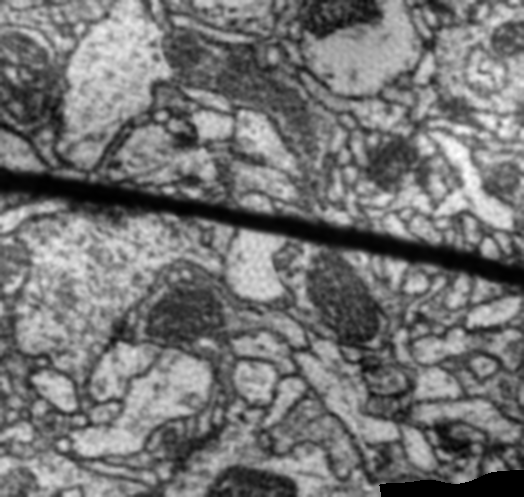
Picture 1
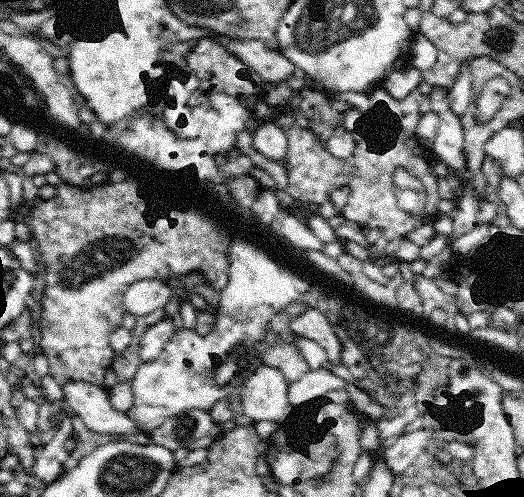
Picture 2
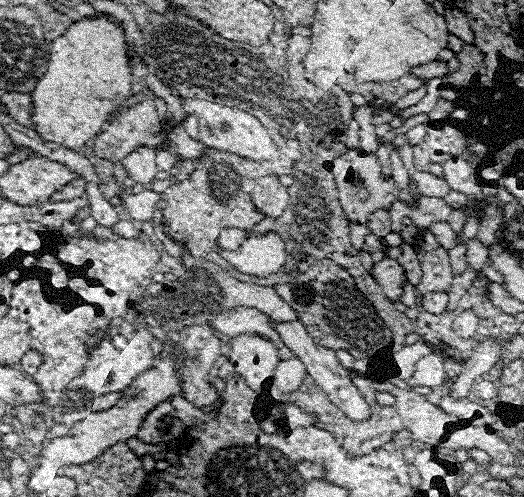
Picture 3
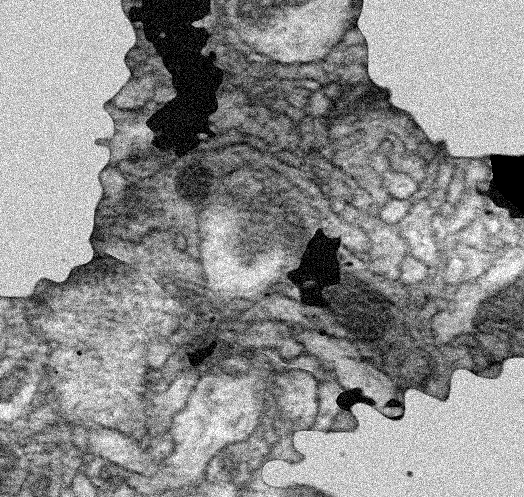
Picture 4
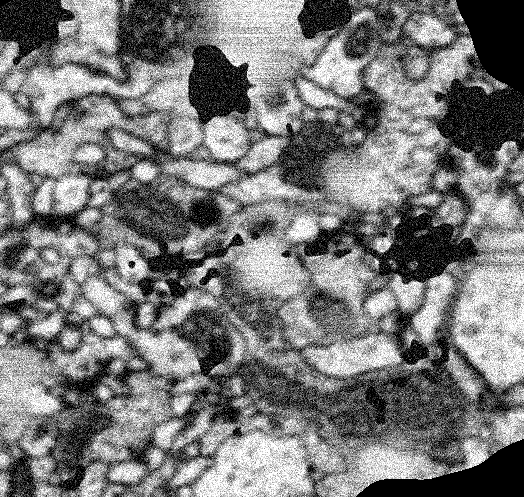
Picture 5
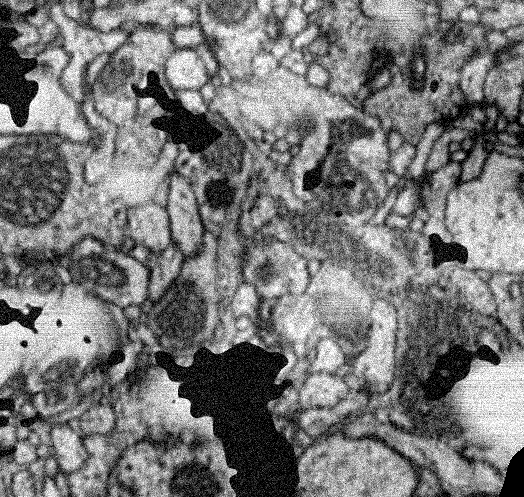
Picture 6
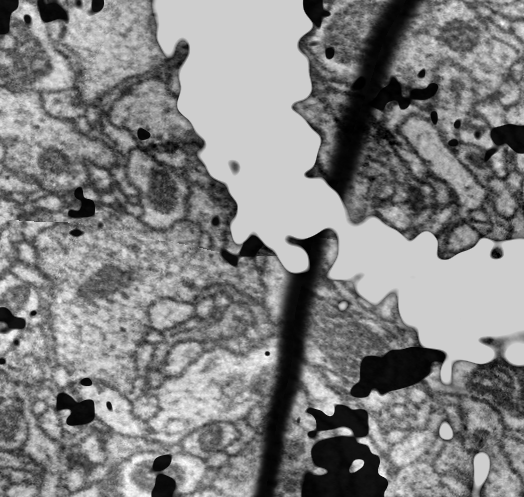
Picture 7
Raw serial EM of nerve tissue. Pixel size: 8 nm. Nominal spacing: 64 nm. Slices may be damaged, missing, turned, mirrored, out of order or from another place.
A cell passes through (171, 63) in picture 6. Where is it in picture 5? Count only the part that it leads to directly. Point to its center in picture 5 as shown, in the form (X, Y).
(70, 193)

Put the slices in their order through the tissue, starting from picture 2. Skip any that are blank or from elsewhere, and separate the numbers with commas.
2, 7, 4, 1, 3, 5, 6

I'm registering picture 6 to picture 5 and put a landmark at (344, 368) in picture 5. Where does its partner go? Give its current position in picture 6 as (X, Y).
(389, 317)

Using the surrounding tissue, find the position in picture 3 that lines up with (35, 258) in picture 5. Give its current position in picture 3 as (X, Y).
(478, 329)

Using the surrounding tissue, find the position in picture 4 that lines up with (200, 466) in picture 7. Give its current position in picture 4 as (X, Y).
(228, 489)

